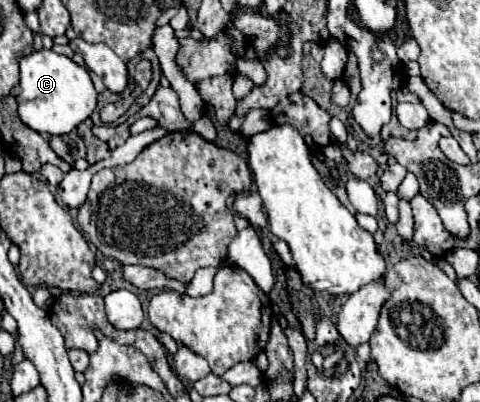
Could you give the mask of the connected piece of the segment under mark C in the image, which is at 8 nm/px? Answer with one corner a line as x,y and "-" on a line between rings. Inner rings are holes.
33,51
21,59
21,83
17,103
21,121
37,131
49,135
71,133
79,123
91,117
97,107
97,91
85,67
79,67
65,55
55,51

